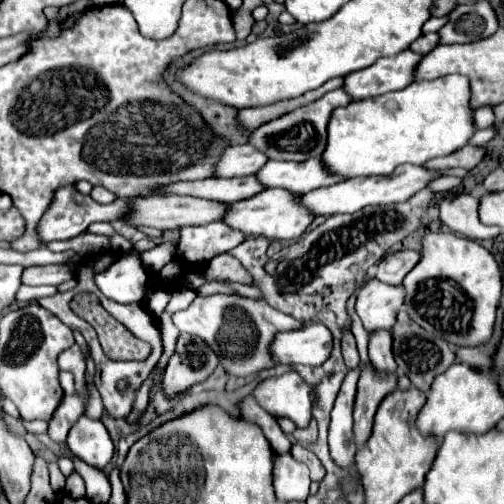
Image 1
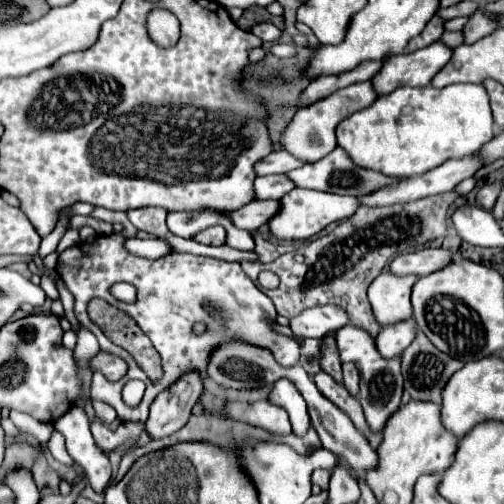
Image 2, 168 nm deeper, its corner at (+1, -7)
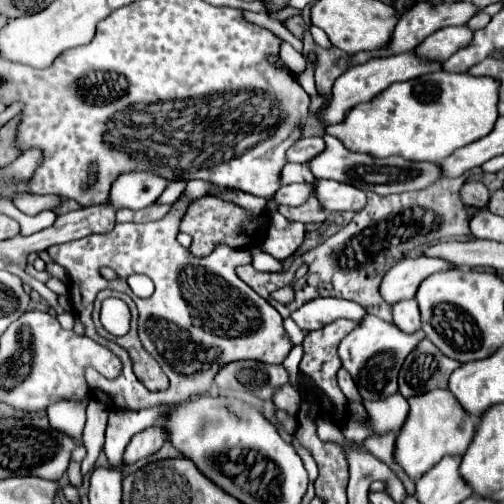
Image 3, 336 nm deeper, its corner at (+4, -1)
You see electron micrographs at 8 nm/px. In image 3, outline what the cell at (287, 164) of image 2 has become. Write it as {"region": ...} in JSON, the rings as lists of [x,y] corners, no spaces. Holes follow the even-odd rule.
{"region":[[[322,137],[300,139],[300,141],[296,141],[296,143],[288,149],[288,153],[286,153],[286,161],[288,161],[288,163],[306,163],[308,159],[316,157],[322,149],[324,149],[324,141],[322,141]]]}

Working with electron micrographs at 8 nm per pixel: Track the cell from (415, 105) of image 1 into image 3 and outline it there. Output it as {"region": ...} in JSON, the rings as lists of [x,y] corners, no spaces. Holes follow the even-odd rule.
{"region":[[[436,71],[436,73],[426,73],[412,81],[392,83],[372,101],[356,105],[342,123],[330,125],[326,133],[340,139],[348,149],[356,153],[366,153],[372,157],[398,155],[398,157],[404,157],[406,161],[442,161],[452,151],[468,143],[474,143],[476,139],[482,139],[494,129],[494,123],[498,119],[496,103],[498,103],[498,81],[494,81],[492,77],[474,77],[470,73]]]}

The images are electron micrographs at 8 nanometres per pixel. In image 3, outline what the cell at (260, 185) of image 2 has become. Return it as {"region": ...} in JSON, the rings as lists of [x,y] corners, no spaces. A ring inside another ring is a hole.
{"region":[[[288,163],[284,165],[282,173],[280,173],[280,181],[282,185],[290,185],[290,183],[314,183],[314,175],[310,173],[306,163]]]}

